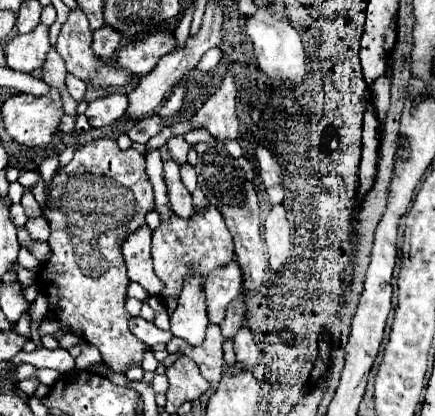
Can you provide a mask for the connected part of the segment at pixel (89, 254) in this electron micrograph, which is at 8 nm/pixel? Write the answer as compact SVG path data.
M100 138L92 140L86 146L80 146L68 166L64 166L58 174L54 174L50 184L50 200L44 216L50 224L50 250L52 256L42 272L38 272L38 286L44 296L50 300L50 316L62 322L62 328L84 338L92 346L100 350L102 362L110 366L114 372L126 372L126 368L136 362L140 364L142 354L150 350L140 342L130 330L126 312L126 292L128 292L128 276L122 258L124 240L144 226L144 216L154 210L154 192L146 174L146 160L134 148L120 150L116 140Z

